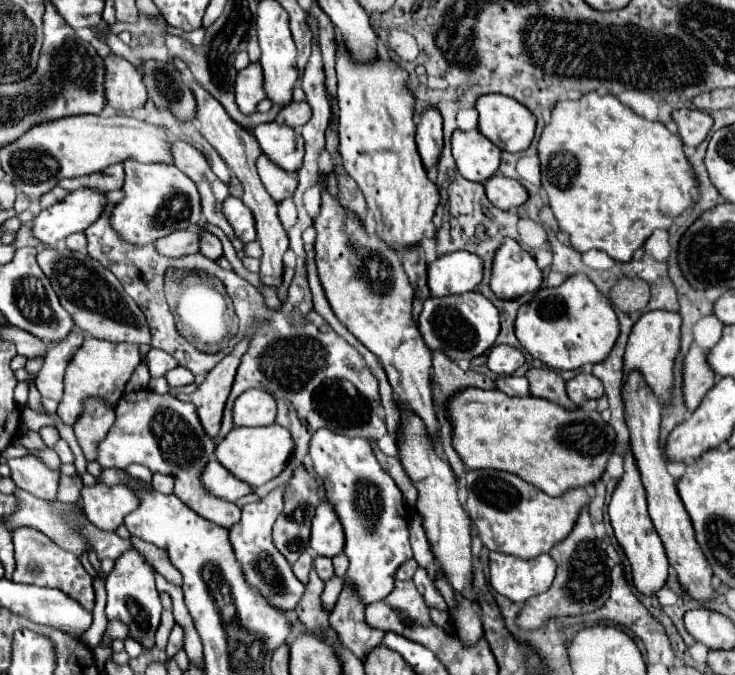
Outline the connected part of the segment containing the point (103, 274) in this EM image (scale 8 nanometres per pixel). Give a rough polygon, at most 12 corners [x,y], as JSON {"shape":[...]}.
{"shape":[[83,252],[37,264],[75,326],[113,344],[151,344],[145,314]]}

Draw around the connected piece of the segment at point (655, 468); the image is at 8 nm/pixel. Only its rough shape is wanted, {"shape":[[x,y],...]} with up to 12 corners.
{"shape":[[639,372],[621,390],[649,516],[695,600],[711,568],[659,446],[661,404]]}

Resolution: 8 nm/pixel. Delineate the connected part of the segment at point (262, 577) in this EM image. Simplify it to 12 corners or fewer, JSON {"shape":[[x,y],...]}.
{"shape":[[283,490],[243,506],[231,528],[247,582],[293,612],[305,586],[271,542]]}

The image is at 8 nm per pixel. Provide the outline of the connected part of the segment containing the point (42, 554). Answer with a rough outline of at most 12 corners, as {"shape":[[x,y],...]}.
{"shape":[[15,528],[11,580],[59,588],[85,610],[93,578],[77,556],[33,528]]}

